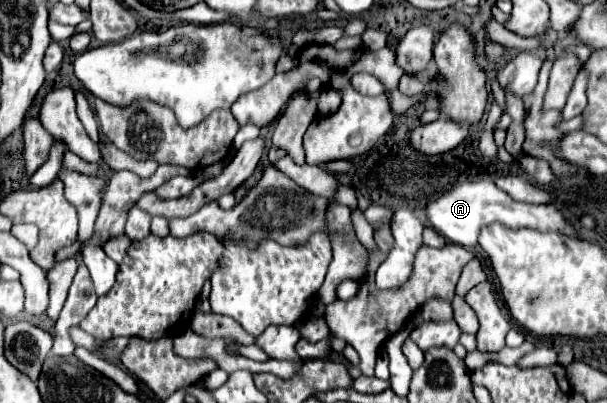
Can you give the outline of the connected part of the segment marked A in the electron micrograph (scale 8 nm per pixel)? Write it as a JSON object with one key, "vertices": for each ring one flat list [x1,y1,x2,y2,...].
{"vertices":[[465,181,453,185,447,193,443,193,439,199,429,201,425,205,425,213,433,225,433,229,445,237,451,243,463,245,467,249,477,247,479,231,483,225,489,223,503,223,507,227,533,227,539,231,559,231,567,235,577,235,575,229,563,219,563,213,557,211,553,205,533,205,533,203,519,203,513,201,505,191,501,191,493,181]]}

